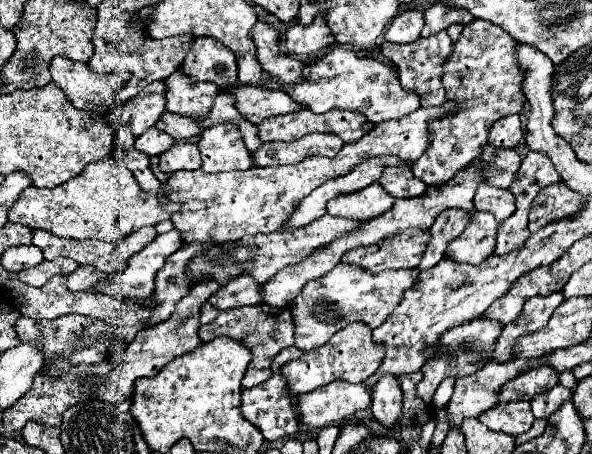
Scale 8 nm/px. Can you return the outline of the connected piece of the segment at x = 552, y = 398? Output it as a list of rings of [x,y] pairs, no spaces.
[[[557,384],[555,388],[551,388],[547,392],[537,394],[531,400],[531,408],[533,408],[535,418],[549,418],[561,406],[561,402],[565,402],[569,398],[571,398],[571,392],[567,388],[563,388],[561,384]]]

